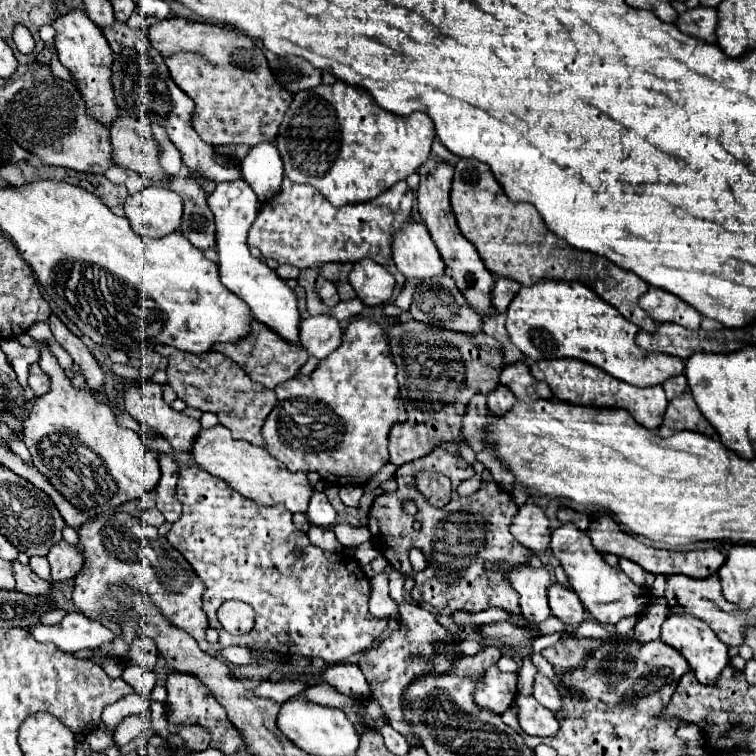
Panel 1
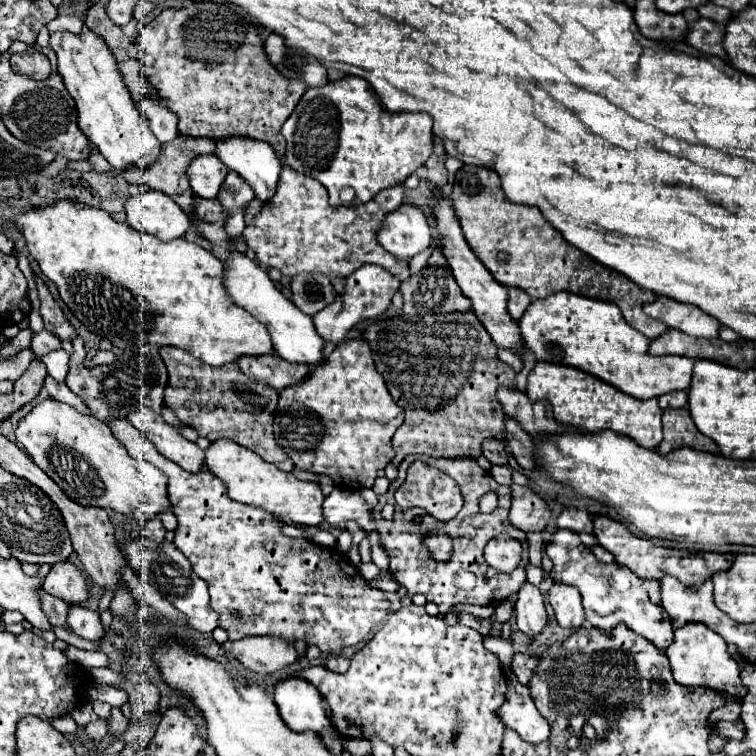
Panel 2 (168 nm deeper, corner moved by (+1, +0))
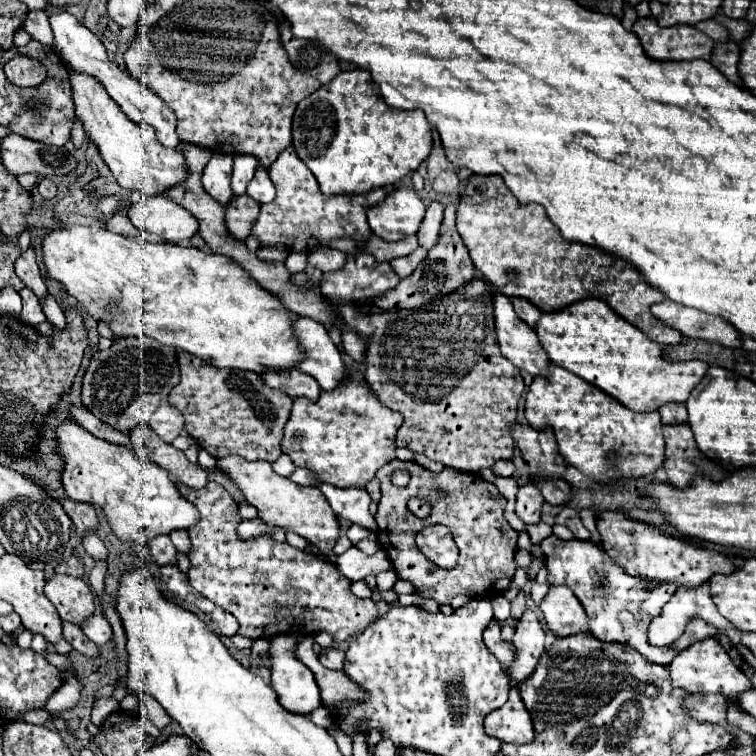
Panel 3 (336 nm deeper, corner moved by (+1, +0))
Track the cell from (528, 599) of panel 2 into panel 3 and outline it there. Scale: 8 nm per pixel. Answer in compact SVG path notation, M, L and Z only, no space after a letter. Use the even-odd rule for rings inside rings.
M525 610L523 618L517 624L517 632L511 640L515 646L515 662L507 670L509 686L519 686L533 674L539 658L545 652L543 640L545 640L543 624L531 610Z

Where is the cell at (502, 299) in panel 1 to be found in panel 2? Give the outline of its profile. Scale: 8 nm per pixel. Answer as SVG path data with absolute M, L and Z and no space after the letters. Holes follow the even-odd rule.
M509 288L509 302L507 302L507 312L511 312L513 320L519 320L525 312L525 308L529 306L531 298L525 290L519 288Z

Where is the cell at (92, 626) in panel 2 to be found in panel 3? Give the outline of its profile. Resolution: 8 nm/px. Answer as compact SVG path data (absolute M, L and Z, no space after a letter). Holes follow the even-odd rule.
M93 614L91 618L87 618L83 624L81 624L81 630L85 632L85 636L95 642L97 646L103 646L107 644L111 638L113 638L113 632L111 632L111 626L107 622L107 618L103 614Z

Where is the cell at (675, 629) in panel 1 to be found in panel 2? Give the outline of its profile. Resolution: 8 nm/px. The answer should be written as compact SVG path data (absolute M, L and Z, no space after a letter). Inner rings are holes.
M687 622L687 624L675 628L673 642L667 646L665 654L671 662L673 676L679 684L707 686L707 688L727 692L727 694L733 694L739 698L745 696L745 688L739 678L739 664L727 652L727 642L717 632L713 632L709 626L705 626L701 622Z

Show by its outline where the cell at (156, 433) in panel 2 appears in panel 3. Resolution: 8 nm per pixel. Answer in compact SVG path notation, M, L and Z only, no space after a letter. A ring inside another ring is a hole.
M147 426L135 428L131 432L131 442L139 458L167 470L177 482L189 488L203 488L207 484L207 470L203 470L199 464L191 464L181 450L173 448L171 444L165 444Z

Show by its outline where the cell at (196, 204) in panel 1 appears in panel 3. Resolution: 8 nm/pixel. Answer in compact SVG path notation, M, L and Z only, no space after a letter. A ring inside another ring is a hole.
M245 194L235 198L225 210L227 210L227 228L231 236L237 240L245 240L251 234L255 218L259 216L259 202L255 202Z

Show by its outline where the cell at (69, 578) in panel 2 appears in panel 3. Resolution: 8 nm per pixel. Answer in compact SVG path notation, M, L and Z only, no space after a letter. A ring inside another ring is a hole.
M53 574L45 584L45 596L57 608L61 620L81 626L95 612L93 594L85 580L67 574Z

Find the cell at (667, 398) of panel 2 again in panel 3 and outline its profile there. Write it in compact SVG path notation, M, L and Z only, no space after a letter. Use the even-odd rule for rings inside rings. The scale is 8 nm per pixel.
M677 402L665 404L665 406L659 408L659 414L661 414L663 424L685 424L687 422L685 404L677 404Z

